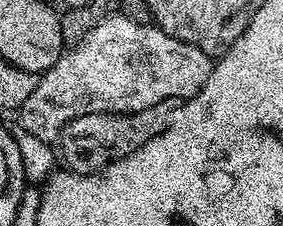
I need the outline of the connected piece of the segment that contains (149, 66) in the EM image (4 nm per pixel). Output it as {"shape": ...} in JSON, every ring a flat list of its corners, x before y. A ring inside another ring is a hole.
{"shape":[[128,17,105,19,105,23,97,23,89,35,85,35,79,44,70,46,60,55,57,63,53,63,51,69,41,74,33,87,33,95,25,99,17,111,17,117,23,124,20,125,22,132,55,143,63,128,81,115,145,111,145,107,153,107,153,103,161,103,170,97,186,99,197,95,197,91,205,87,212,68,213,59,208,53,181,39,173,39,154,23,134,21]]}

